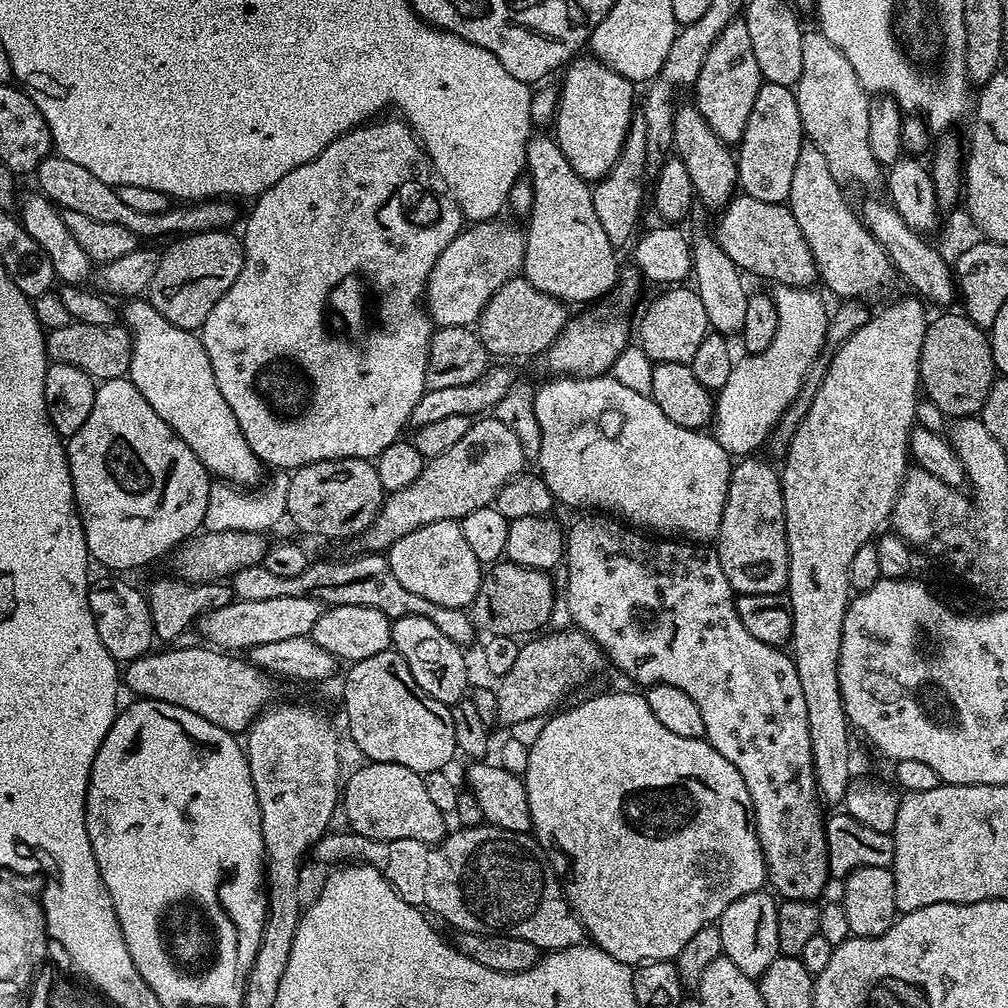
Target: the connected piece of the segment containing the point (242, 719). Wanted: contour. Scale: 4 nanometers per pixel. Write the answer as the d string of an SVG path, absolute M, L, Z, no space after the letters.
M212 646L190 649L169 647L166 652L155 652L127 661L123 669L123 687L127 691L129 688L133 697L182 706L182 710L190 710L206 718L206 722L214 722L214 726L233 734L247 733L257 716L269 707L273 677L249 664L247 659L240 657L239 660L236 657L239 655Z

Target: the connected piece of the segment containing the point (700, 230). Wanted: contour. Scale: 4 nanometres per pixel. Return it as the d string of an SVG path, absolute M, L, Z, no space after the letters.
M695 203L688 213L686 221L691 246L692 280L702 301L702 306L705 307L709 327L721 335L732 336L739 333L741 326L745 324L746 302L750 294L742 282L743 275L733 260L718 246L715 237L709 230L709 224L709 211L703 204Z

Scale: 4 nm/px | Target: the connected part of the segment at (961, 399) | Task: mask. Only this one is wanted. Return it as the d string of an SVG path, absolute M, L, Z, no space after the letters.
M944 310L940 317L929 319L928 329L926 330L926 338L922 338L922 354L920 355L920 387L923 395L928 395L928 400L940 412L945 412L946 415L952 416L951 418L963 418L966 416L976 416L980 411L980 407L986 402L986 398L992 389L992 383L998 378L996 370L996 363L992 357L992 342L989 333L985 329L978 327L974 322L970 322L970 318L961 314L959 311L948 312L952 310Z

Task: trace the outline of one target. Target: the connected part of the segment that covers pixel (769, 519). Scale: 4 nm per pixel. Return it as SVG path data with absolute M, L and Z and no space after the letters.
M744 458L733 467L732 477L728 483L728 493L726 494L726 506L722 510L722 526L720 535L714 541L714 551L720 560L722 570L726 570L726 578L730 582L733 593L736 594L774 594L775 592L784 592L788 587L788 543L786 542L786 526L784 525L784 495L780 485L782 476L779 471L776 472L764 460L752 460L756 458Z

